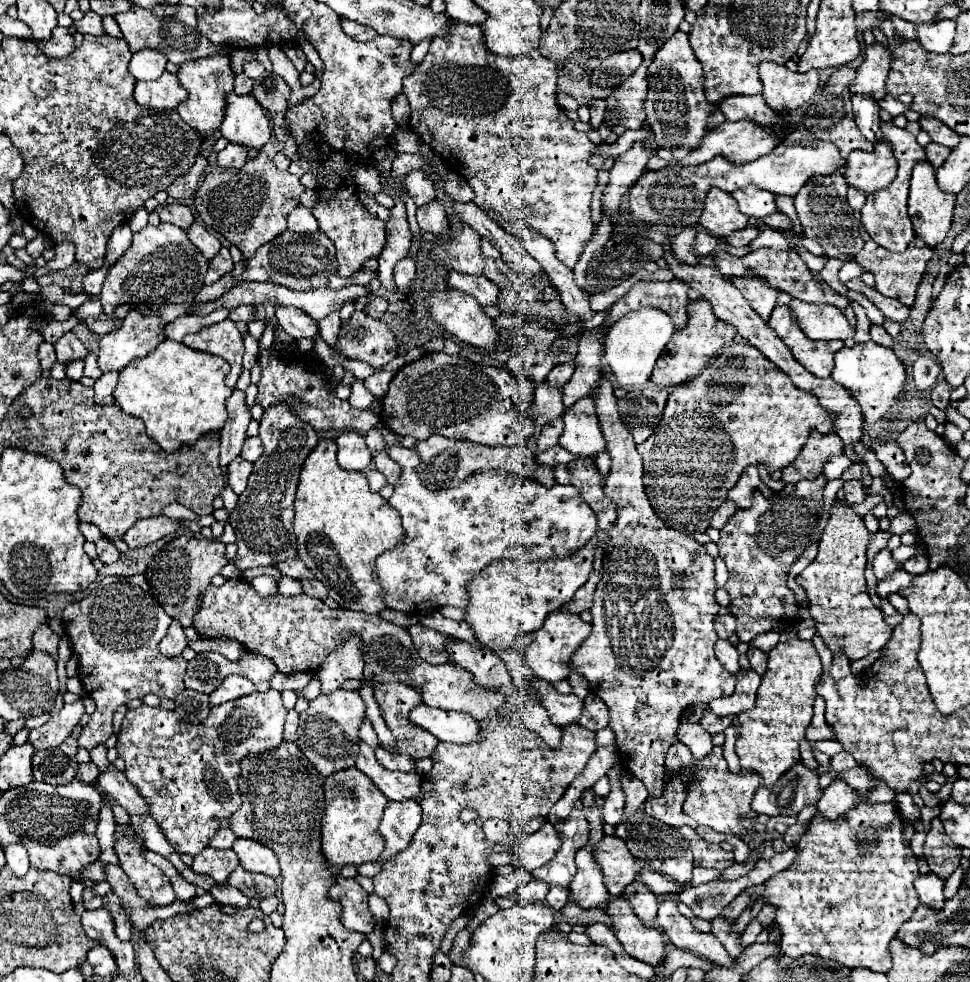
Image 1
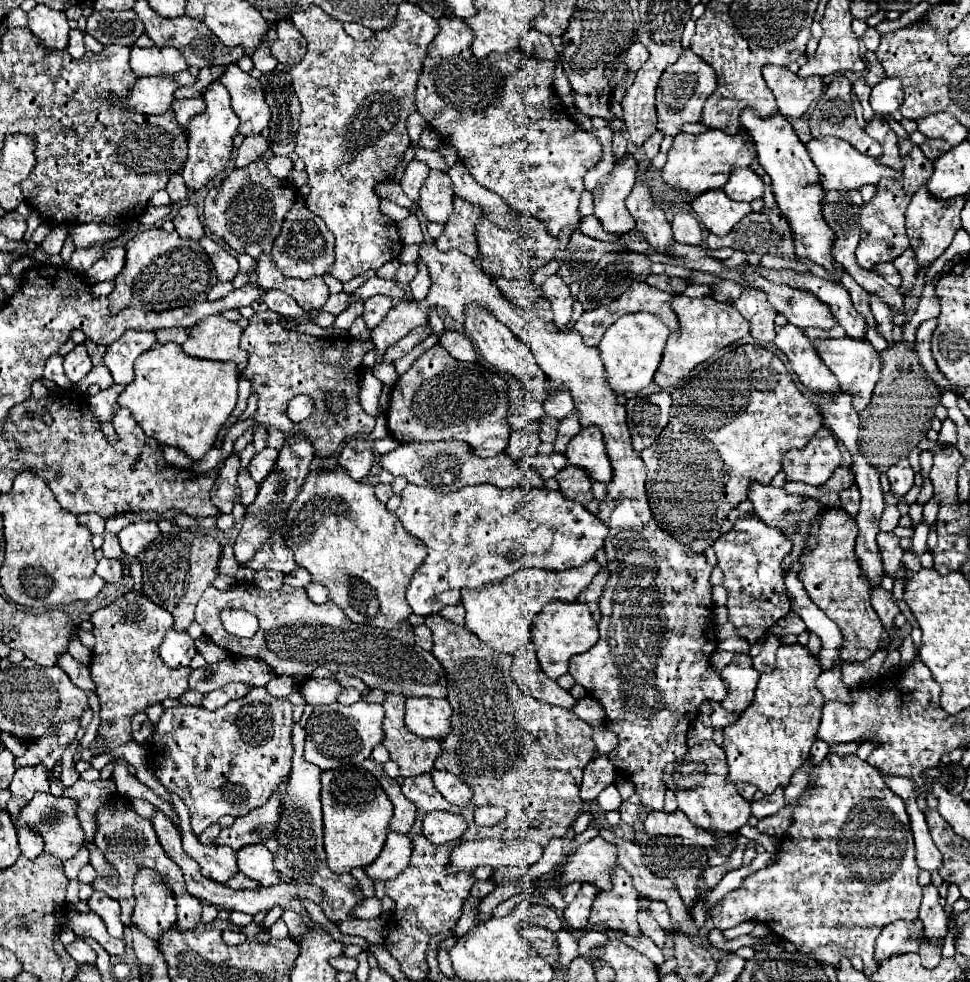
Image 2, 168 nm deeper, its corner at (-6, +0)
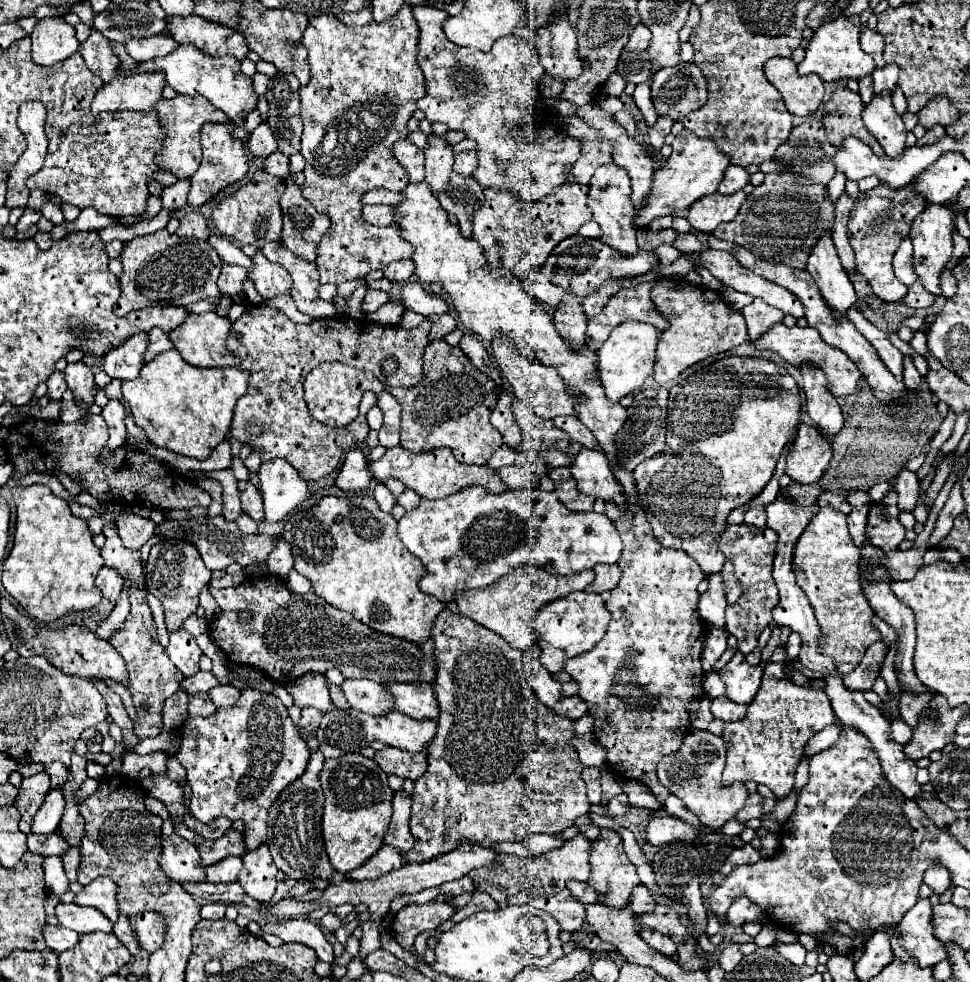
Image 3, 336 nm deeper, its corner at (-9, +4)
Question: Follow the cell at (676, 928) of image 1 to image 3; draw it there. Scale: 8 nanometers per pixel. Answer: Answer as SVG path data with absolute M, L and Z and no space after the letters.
M637 886L633 890L633 900L631 900L631 906L629 906L635 914L649 914L657 908L657 902L655 898L651 896L649 888L647 886Z

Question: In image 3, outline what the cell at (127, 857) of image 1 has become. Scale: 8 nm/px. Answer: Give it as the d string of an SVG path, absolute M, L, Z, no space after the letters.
M143 912L135 916L135 934L139 940L139 946L145 952L155 952L161 948L163 938L165 938L165 918L157 912Z

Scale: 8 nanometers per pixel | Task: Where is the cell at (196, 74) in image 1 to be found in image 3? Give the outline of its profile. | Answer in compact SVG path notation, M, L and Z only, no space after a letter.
M231 122L203 124L203 128L201 128L203 160L201 160L197 172L189 178L191 180L191 190L189 190L189 204L191 206L203 206L221 188L225 188L231 182L241 180L247 174L249 166L247 166L247 156L245 156L245 150L243 150L243 142L231 134L233 128L235 126Z

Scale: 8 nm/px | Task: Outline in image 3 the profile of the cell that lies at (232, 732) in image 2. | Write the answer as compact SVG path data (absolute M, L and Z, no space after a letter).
M249 688L241 692L241 698L233 706L217 708L211 716L187 716L177 734L181 738L181 746L175 758L187 770L187 784L191 786L189 800L195 804L195 818L203 824L217 816L225 816L229 820L241 818L247 826L251 826L251 850L263 844L267 838L267 812L273 800L287 784L305 772L309 760L309 748L297 734L281 700L269 692Z

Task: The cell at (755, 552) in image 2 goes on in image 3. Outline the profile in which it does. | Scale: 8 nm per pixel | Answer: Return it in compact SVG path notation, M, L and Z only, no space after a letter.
M739 524L739 526L727 526L721 540L719 550L725 556L727 562L733 564L737 582L741 584L741 596L739 600L725 610L727 616L727 632L737 638L737 648L743 654L749 654L757 648L759 634L765 630L765 626L771 624L771 610L779 606L779 594L775 580L771 576L773 570L773 558L777 550L777 532L771 528L757 528L753 524Z

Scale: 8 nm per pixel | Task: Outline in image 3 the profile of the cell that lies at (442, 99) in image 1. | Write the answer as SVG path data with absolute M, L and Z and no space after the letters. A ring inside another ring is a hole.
M413 6L415 20L421 28L419 38L419 54L417 62L425 74L425 96L417 102L417 108L425 112L429 122L441 122L449 130L463 130L469 140L477 142L476 154L478 158L477 170L473 178L481 184L481 188L493 188L511 192L521 200L539 202L543 200L553 188L567 182L567 170L577 162L581 156L581 142L571 138L561 126L555 124L555 116L549 110L541 110L533 106L539 96L539 82L545 76L545 68L541 68L537 48L519 36L505 36L497 40L491 52L477 52L471 48L463 48L453 44L443 34L443 22L449 18L439 8L429 6ZM477 74L491 76L491 90L483 86L483 78L479 80ZM527 136L533 136L533 142L527 142Z

